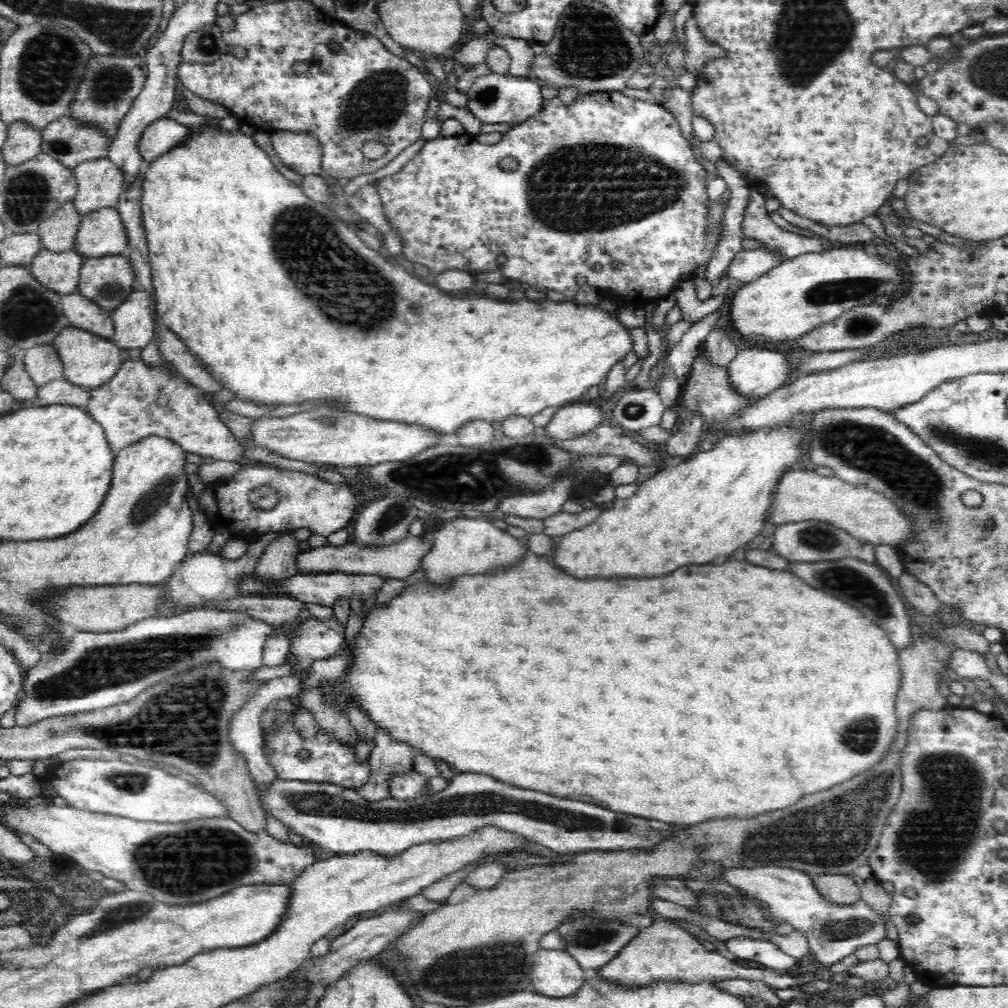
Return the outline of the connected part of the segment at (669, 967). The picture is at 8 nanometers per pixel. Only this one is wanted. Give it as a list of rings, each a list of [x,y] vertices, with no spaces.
[[[664,918],[655,920],[648,928],[640,929],[636,938],[630,941],[616,958],[596,970],[595,974],[603,976],[613,983],[631,984],[632,986],[657,980],[660,982],[682,980],[684,983],[697,983],[704,982],[705,979],[723,981],[731,978],[762,981],[778,990],[795,987],[799,984],[791,974],[785,974],[769,967],[763,968],[760,965],[742,967],[729,955],[713,954],[682,926],[668,922]]]

